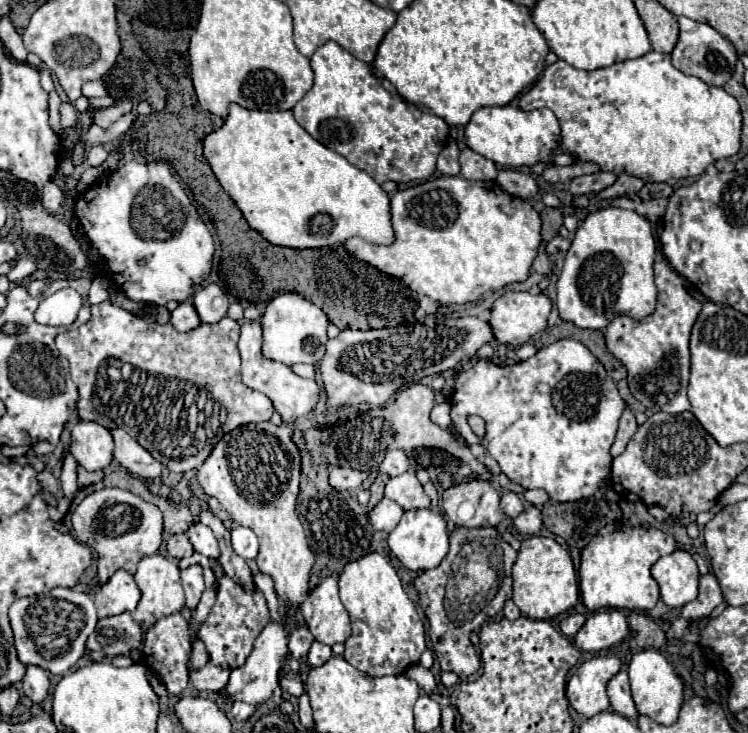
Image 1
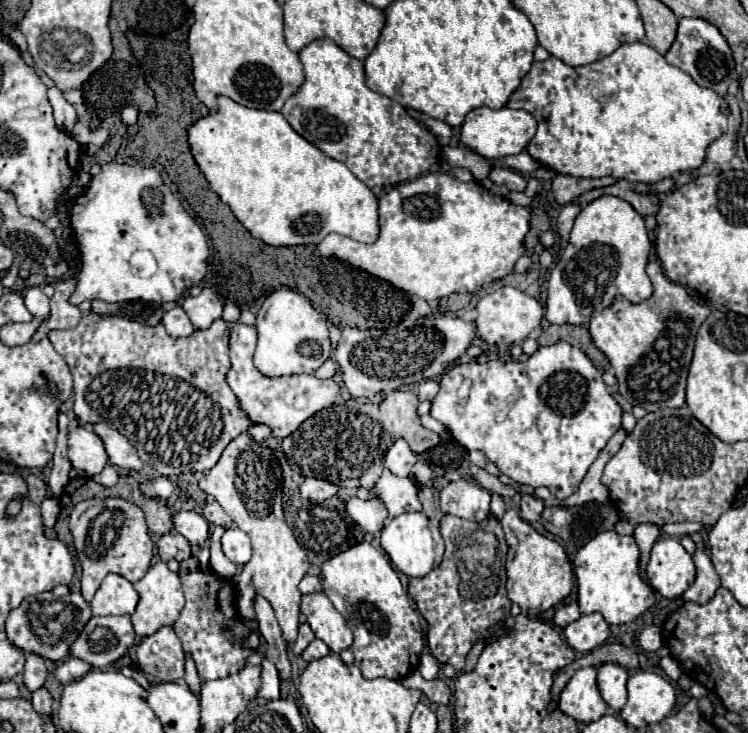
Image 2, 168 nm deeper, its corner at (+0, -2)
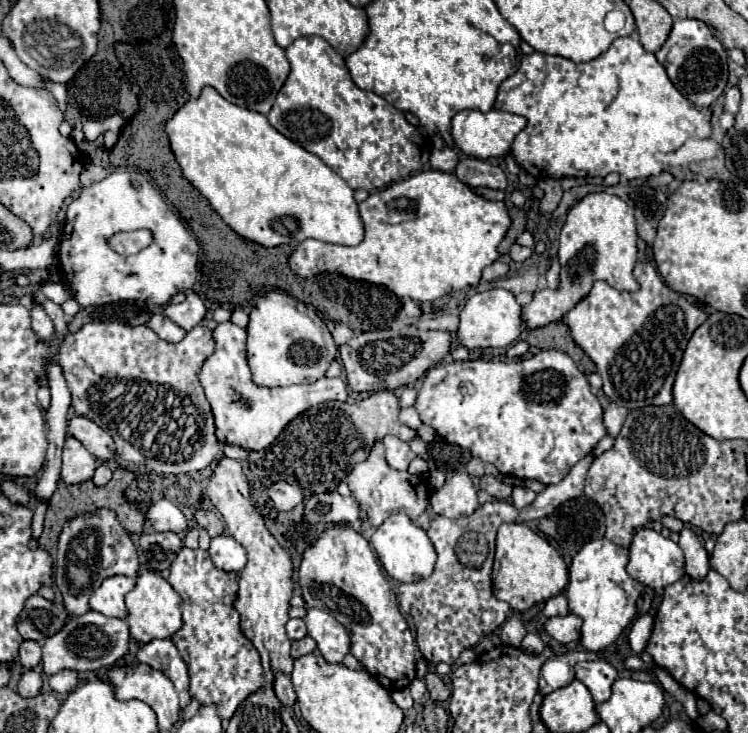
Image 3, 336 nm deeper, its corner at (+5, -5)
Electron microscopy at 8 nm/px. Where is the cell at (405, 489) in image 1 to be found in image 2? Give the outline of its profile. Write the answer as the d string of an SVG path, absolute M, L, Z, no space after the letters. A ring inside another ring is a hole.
M384 470L380 480L372 490L388 508L390 518L396 518L404 512L418 512L422 504L418 500L418 486L412 478L398 478L390 470Z

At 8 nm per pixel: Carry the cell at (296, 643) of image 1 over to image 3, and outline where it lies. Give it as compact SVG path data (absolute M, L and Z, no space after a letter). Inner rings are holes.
M289 619L287 623L287 635L289 639L301 639L307 635L305 631L305 621L303 619Z

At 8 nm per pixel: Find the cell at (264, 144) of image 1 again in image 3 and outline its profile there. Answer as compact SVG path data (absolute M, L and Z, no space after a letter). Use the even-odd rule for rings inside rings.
M205 87L201 91L201 95L197 99L189 99L165 125L165 131L169 135L169 143L171 143L171 151L181 167L181 173L183 177L195 187L199 189L199 193L203 193L203 197L211 203L211 207L223 217L223 221L235 231L239 233L241 237L249 239L249 241L255 241L263 247L277 247L277 245L291 245L295 247L299 241L305 241L309 237L313 239L319 239L319 241L325 241L325 243L333 243L333 245L359 245L363 241L363 221L361 221L361 215L359 215L359 209L357 209L357 201L353 197L353 189L331 169L327 167L317 155L305 151L301 145L289 141L287 137L283 137L277 129L273 129L267 121L265 115L257 113L257 111L249 111L245 107L237 107L229 101L225 101L213 87Z

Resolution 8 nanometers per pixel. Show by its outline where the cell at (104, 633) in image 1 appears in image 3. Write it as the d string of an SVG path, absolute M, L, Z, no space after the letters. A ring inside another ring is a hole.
M87 611L85 615L71 617L67 625L55 637L47 637L43 643L43 673L47 677L69 669L69 671L97 671L109 669L121 659L129 649L129 625L125 619L111 619L97 611Z

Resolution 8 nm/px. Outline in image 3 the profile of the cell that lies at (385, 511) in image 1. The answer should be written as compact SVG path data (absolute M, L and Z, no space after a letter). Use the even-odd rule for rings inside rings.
M337 491L305 497L303 517L311 525L353 525L359 521L359 503L353 497L343 497Z

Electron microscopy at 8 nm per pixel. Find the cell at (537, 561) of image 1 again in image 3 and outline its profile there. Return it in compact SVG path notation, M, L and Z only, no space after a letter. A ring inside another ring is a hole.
M503 523L497 531L497 549L495 549L495 563L493 563L493 593L497 599L501 601L507 601L511 605L511 609L515 611L513 617L509 617L503 627L501 627L501 641L505 645L511 645L511 647L519 647L523 637L525 637L525 627L521 623L521 613L531 609L535 603L541 603L557 593L561 593L565 589L569 581L569 575L567 575L567 565L565 561L561 559L561 555L539 535L535 533L529 525L525 523Z

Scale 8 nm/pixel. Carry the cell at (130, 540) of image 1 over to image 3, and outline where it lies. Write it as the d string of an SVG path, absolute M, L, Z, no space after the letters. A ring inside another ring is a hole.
M99 509L95 513L81 515L63 527L57 545L53 577L57 589L63 595L63 607L67 609L69 617L77 617L89 611L89 597L103 583L103 579L113 575L135 577L137 569L137 549L113 511Z

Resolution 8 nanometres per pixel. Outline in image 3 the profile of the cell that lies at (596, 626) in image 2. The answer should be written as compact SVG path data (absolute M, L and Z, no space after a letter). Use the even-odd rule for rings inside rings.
M569 613L565 617L549 617L543 623L543 629L547 631L547 635L551 635L555 641L559 643L571 643L579 639L579 631L581 631L583 619Z

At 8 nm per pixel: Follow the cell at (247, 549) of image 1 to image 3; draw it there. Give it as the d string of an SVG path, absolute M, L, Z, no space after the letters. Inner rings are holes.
M231 535L213 537L207 553L209 553L213 565L227 573L239 573L247 563L245 549Z

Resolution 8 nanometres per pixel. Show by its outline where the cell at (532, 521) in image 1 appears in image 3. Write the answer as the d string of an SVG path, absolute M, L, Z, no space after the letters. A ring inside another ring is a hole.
M515 485L515 487L513 487L511 499L513 499L513 505L515 505L517 509L523 509L523 507L531 505L531 503L535 501L535 497L537 497L537 493L531 491L531 489L527 489L527 487L521 487L521 485Z

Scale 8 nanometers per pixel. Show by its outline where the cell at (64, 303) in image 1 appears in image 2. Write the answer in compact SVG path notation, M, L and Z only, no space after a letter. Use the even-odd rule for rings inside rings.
M104 164L86 188L86 192L72 206L72 228L82 256L82 272L78 286L70 296L70 302L78 306L90 298L102 298L104 302L130 302L144 300L164 304L178 300L184 288L192 288L202 282L208 270L210 246L206 234L198 222L186 212L178 196L164 184L160 172L147 166L128 164Z

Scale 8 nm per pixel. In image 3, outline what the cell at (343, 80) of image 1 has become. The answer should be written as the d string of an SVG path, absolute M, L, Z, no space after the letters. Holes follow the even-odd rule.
M299 37L285 49L291 71L283 89L277 93L273 111L267 113L267 121L287 139L295 141L309 153L315 153L325 165L329 165L341 179L347 181L351 189L365 189L369 193L401 181L411 173L419 173L427 167L429 155L423 155L423 149L429 149L429 139L423 137L405 115L389 105L383 97L359 89L345 67L345 59L321 37Z

